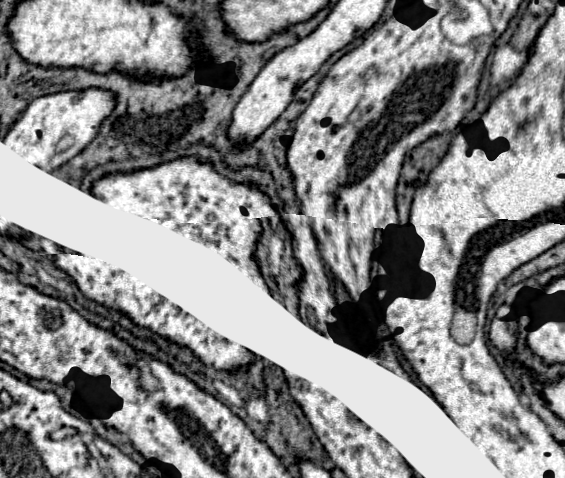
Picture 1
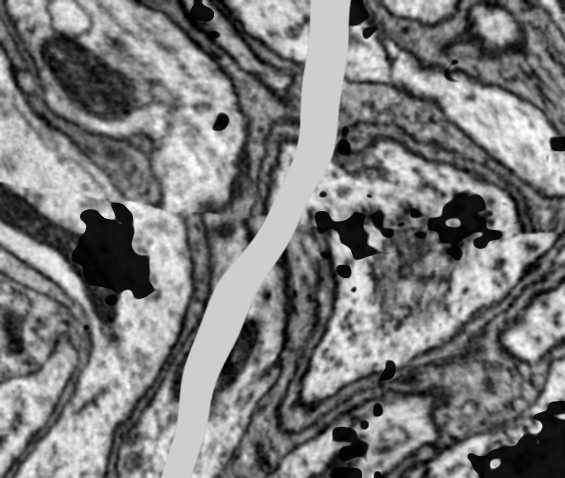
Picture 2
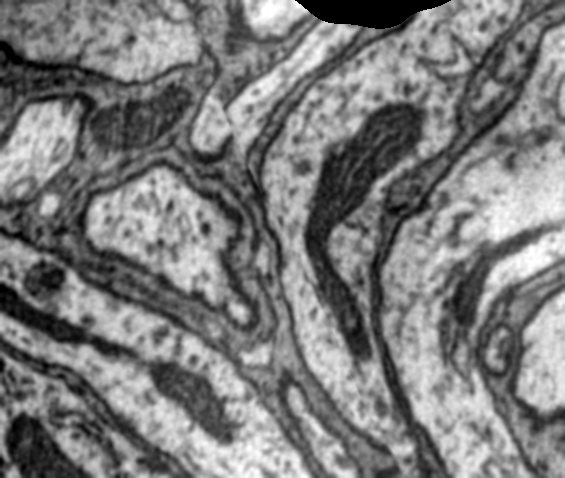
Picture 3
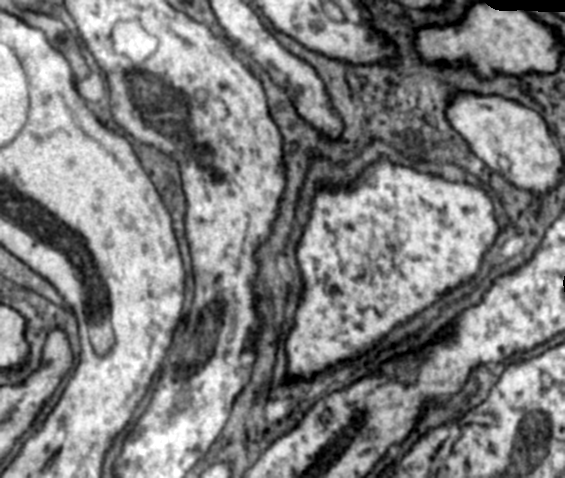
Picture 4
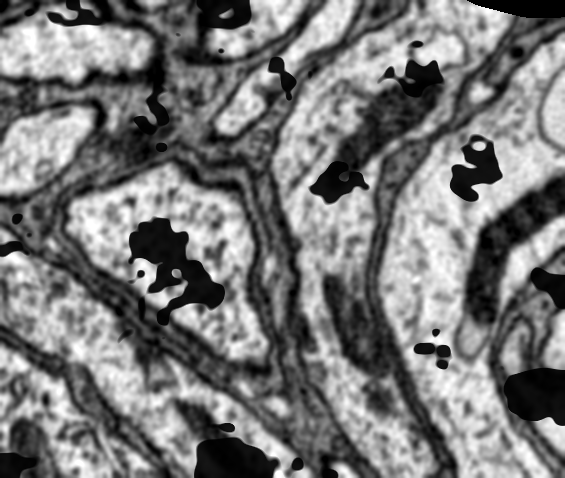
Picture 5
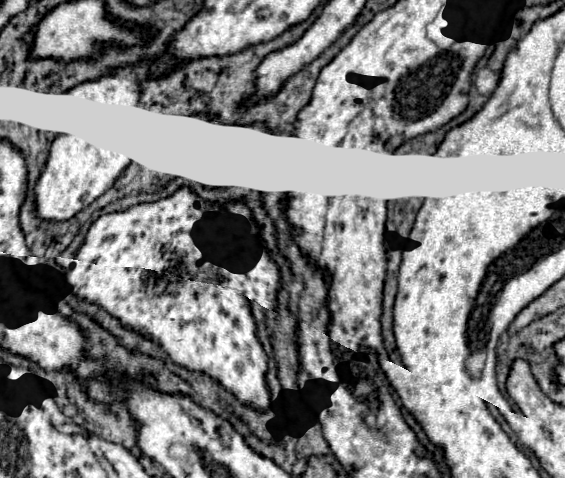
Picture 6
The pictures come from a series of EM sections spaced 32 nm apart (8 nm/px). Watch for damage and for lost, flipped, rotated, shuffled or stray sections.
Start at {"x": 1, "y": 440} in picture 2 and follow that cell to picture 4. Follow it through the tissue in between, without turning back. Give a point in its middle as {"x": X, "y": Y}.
{"x": 7, "y": 412}

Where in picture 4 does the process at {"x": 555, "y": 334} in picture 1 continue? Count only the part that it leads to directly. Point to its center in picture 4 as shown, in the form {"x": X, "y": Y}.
{"x": 2, "y": 330}

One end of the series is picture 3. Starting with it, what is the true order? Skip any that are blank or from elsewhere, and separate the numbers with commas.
3, 1, 5, 4, 6, 2

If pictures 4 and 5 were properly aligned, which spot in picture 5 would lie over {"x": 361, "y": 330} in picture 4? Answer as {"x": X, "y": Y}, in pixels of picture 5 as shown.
{"x": 201, "y": 329}

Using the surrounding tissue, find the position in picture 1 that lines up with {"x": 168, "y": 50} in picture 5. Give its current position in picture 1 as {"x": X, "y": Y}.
{"x": 183, "y": 36}

